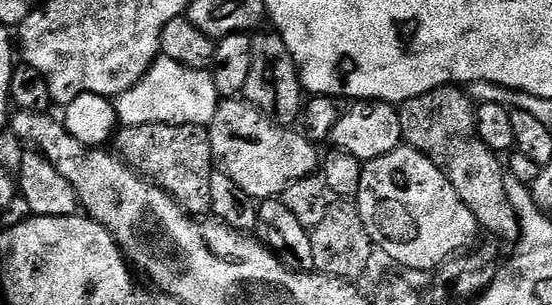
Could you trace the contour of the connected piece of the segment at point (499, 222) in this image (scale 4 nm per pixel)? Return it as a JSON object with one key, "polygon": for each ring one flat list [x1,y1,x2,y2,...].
{"polygon":[[447,86,445,88,433,88,430,92,424,93,423,96,417,96,416,98,412,98,411,100,407,100,405,104,401,105,400,108,402,114,402,139,405,141,409,147,416,149,417,151,423,152,427,158,431,159,432,162,435,163,436,167,440,169,448,177,452,186,455,187,455,190,458,191,458,195,463,200,464,204,468,206,469,210,472,210,472,214,475,215,475,218,478,219,479,229,483,233,486,232,495,232,496,235,499,236,502,240,510,240,509,242,517,241,518,239,518,215,516,214,516,210,514,209,514,200,512,196,509,196,506,193,506,184,502,181,502,172,504,176,504,168,500,163,498,165,499,157,496,155,493,150,488,147,488,145,483,142,483,140,478,136,478,117,476,115,476,104,475,101,471,97,471,93,469,91,463,90,458,86]]}

